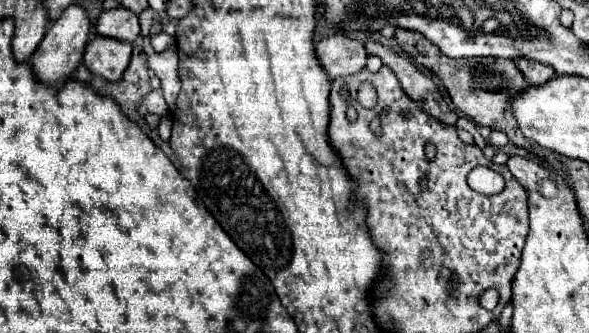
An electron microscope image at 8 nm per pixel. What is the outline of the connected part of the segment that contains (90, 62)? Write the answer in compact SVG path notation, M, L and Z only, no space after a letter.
M96 34L86 44L84 64L96 76L102 76L106 80L118 80L122 78L130 56L132 56L132 44Z

